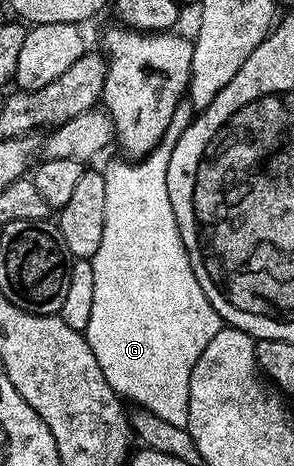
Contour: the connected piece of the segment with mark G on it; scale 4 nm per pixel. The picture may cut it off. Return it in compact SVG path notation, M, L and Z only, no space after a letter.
M162 142L148 156L134 162L129 158L113 160L103 168L107 182L107 206L103 217L103 242L99 242L99 250L93 256L95 270L95 298L91 302L91 322L87 322L87 330L83 333L86 342L91 346L91 354L95 354L95 362L99 362L99 370L103 370L103 378L130 405L145 408L151 414L171 422L171 426L188 428L187 410L189 409L189 387L191 386L191 370L195 370L195 362L199 362L199 354L207 350L207 342L219 334L223 326L220 314L207 302L207 294L203 294L203 286L199 286L199 278L195 278L195 270L191 270L191 262L187 250L183 246L183 238L179 234L179 222L175 222L175 210L171 210L171 194L167 194L167 162L173 149L172 143Z

